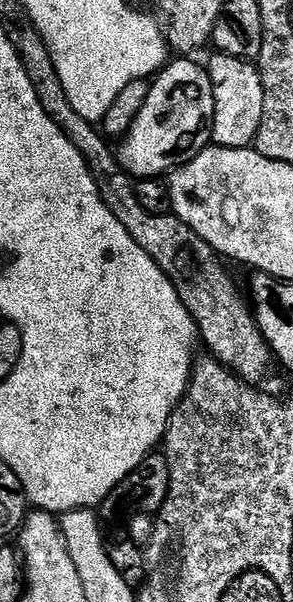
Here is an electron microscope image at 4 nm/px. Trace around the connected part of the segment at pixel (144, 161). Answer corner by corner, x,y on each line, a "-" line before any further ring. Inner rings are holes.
178,57
176,61
174,59
167,62
166,66
153,76
148,101
144,101
144,109
140,109
136,121
132,121
132,129
128,129
128,133
123,135
117,144
118,160
135,180
157,179
167,173
173,173
178,167
183,167
188,161
195,159
199,151
206,150
211,142
214,130
214,94
210,72
203,64
201,67
190,59
193,58

